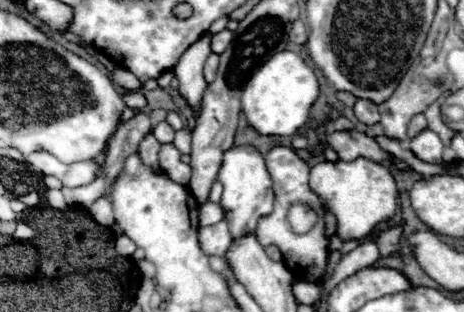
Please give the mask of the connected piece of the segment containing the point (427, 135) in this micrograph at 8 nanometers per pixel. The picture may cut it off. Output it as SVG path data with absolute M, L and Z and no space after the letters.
M423 129L417 137L411 139L411 147L409 147L421 161L427 163L443 163L443 143L437 137L437 133L433 133L431 129Z

